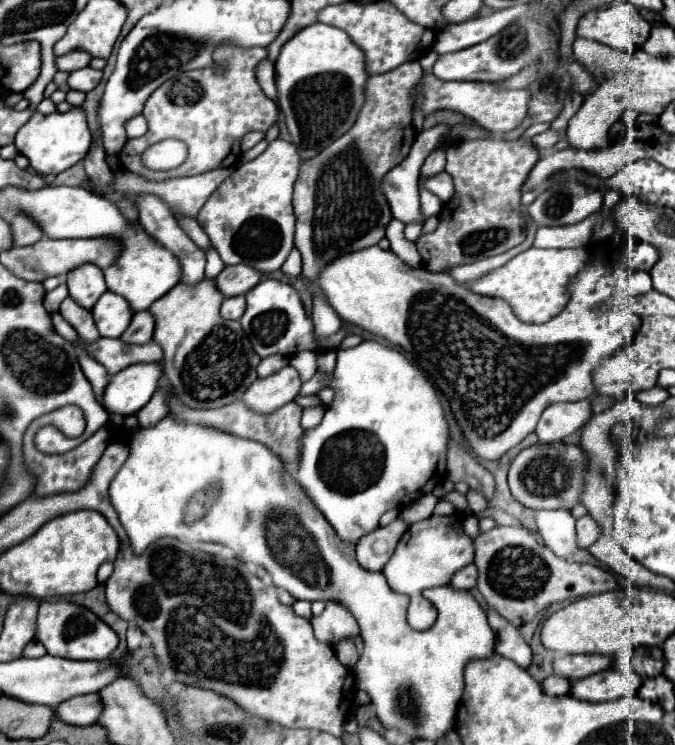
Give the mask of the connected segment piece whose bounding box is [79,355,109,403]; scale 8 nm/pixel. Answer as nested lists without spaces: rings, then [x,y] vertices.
[[[79,355],[79,363],[81,363],[81,369],[83,369],[87,381],[93,387],[95,399],[99,403],[103,403],[103,393],[105,393],[105,387],[109,383],[109,375],[107,375],[105,367],[99,365],[99,363],[95,363],[95,361],[91,361],[91,359],[87,359],[87,355]]]

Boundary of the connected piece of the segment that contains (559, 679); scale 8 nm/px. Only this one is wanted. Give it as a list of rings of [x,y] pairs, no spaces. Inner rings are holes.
[[[551,675],[541,685],[543,691],[547,691],[547,695],[569,695],[571,691],[571,681],[563,675]]]

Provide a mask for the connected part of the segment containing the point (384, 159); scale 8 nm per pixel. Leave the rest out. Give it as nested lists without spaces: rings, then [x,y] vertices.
[[[407,61],[393,71],[371,75],[365,89],[365,105],[355,121],[355,125],[339,137],[333,145],[329,145],[315,159],[307,159],[301,163],[299,177],[293,185],[293,209],[295,209],[295,247],[303,255],[303,277],[311,279],[317,285],[317,273],[331,259],[341,253],[371,247],[385,237],[385,227],[393,219],[389,203],[381,193],[381,181],[387,171],[397,167],[411,151],[411,143],[415,141],[415,129],[411,125],[413,117],[413,91],[423,77],[423,69],[417,61]]]

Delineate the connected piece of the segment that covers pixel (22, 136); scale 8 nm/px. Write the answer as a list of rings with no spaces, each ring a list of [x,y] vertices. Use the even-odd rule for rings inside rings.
[[[73,107],[69,113],[53,113],[53,115],[41,115],[35,113],[19,131],[15,137],[15,147],[21,155],[25,155],[31,163],[31,169],[41,175],[57,175],[75,163],[79,163],[91,145],[91,133],[87,127],[87,119],[81,107]]]

